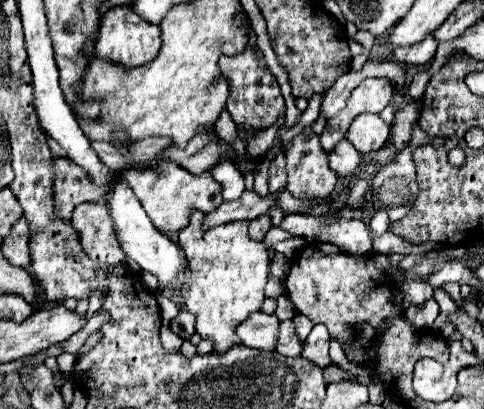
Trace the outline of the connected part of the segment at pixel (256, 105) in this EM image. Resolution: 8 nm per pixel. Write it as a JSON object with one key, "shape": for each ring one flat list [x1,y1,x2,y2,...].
{"shape":[[248,46,238,56,232,56,232,58,222,56,220,68,222,68,222,74,230,80,230,88,232,88,226,110,230,112,232,120,238,126,252,128,252,130,254,128,256,130,266,130,286,112,286,104,284,104,284,98,280,94,280,86,278,86,276,78,270,74,270,70,264,70,264,68,258,66,258,60,252,52,252,46]]}

